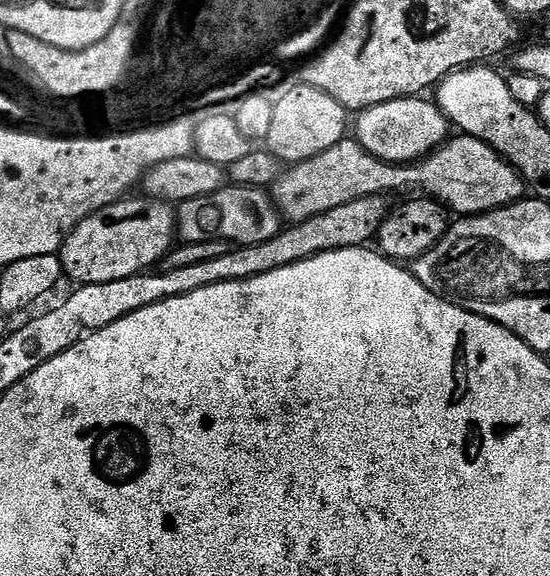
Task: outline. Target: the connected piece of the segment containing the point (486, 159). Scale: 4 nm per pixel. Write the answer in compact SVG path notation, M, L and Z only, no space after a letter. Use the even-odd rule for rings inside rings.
M461 133L447 138L442 146L430 152L424 159L412 163L386 163L383 159L372 157L358 144L357 138L341 139L332 149L324 149L324 153L316 153L316 157L295 163L289 169L283 170L282 176L275 181L272 188L274 204L282 212L282 218L287 224L303 223L320 213L328 213L328 209L337 209L340 205L348 205L348 201L356 201L373 195L393 196L393 191L410 191L419 187L419 192L433 197L445 205L455 216L469 217L483 215L486 211L495 211L509 203L517 203L524 195L524 180L515 168L511 167L498 152L479 139Z

